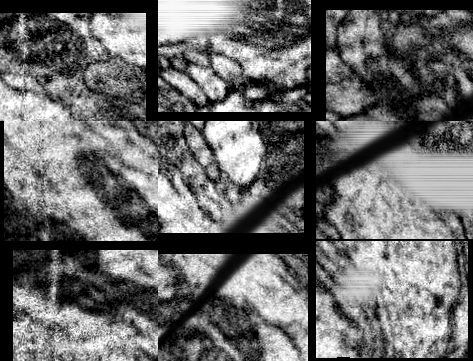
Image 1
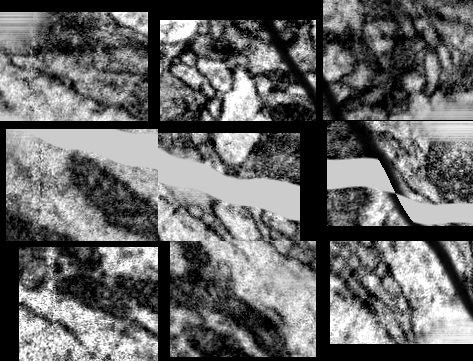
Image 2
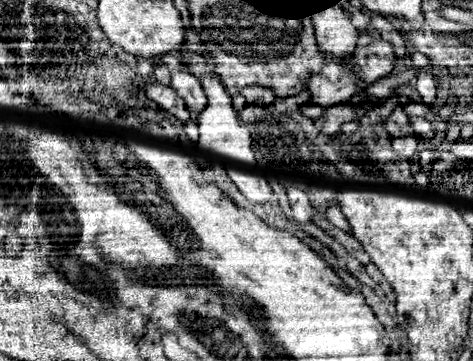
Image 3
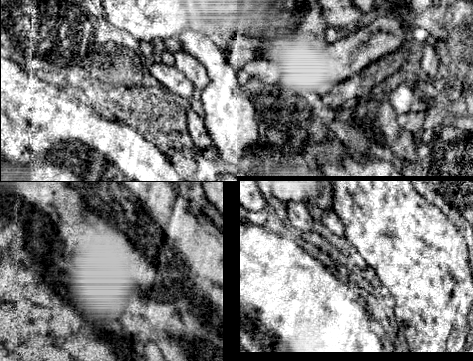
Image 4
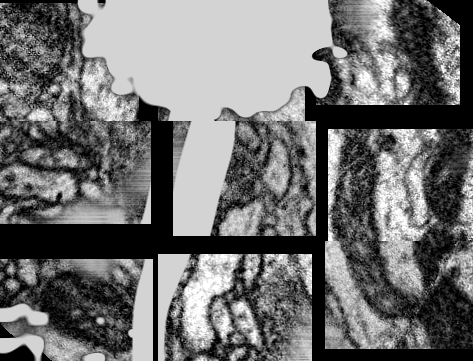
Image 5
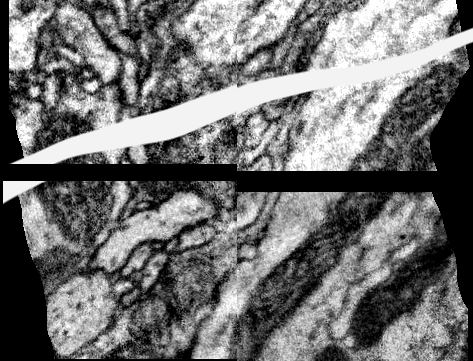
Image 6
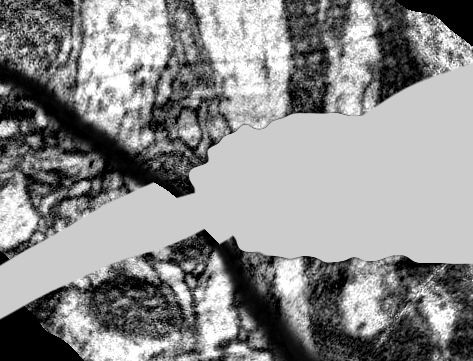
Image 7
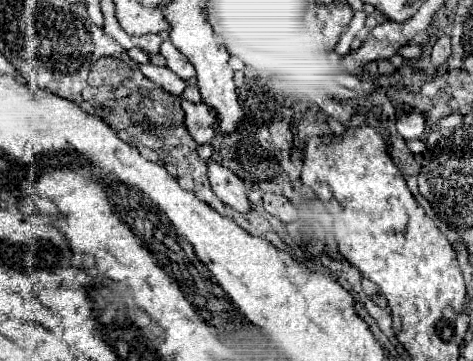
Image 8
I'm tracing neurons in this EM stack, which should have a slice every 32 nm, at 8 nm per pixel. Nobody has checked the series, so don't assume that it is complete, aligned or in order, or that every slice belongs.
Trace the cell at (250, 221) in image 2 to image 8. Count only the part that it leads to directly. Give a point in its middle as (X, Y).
(230, 189)

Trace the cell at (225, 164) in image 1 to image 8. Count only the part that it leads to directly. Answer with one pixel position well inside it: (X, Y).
(191, 34)

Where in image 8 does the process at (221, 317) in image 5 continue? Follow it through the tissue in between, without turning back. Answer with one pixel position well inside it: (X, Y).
(177, 62)

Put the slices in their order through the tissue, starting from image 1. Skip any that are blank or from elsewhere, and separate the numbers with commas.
1, 2, 3, 4, 5, 6, 7, 8

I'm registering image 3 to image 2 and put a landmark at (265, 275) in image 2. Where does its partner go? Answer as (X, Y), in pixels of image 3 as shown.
(253, 250)

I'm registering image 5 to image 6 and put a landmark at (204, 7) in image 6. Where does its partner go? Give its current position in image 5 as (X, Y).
(90, 100)

